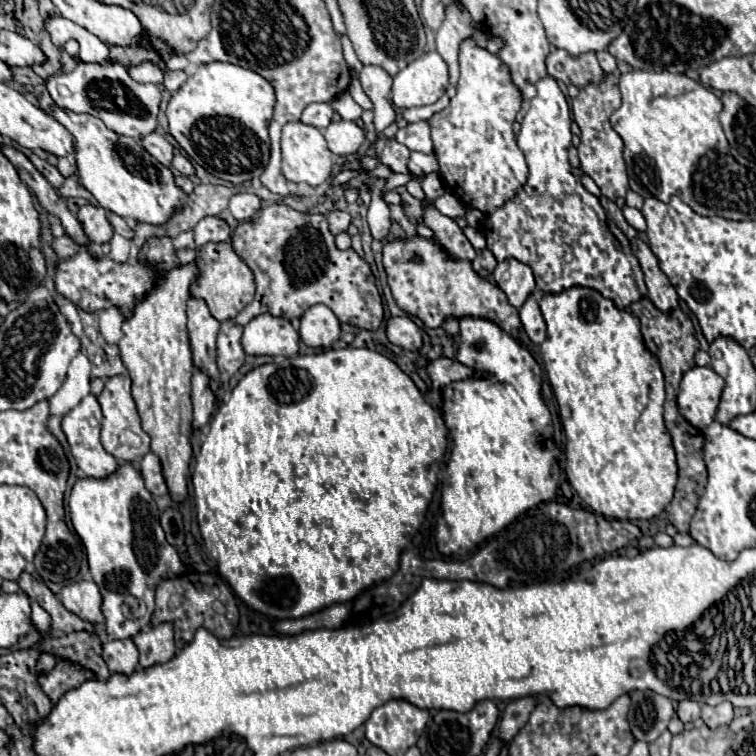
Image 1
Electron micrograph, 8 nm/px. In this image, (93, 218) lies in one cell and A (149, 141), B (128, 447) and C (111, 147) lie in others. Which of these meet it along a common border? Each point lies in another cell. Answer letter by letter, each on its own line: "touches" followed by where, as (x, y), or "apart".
A: apart
B: apart
C: touches (102, 206)

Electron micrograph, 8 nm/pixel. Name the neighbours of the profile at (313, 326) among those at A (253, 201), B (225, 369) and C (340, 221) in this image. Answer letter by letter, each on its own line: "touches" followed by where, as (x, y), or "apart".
A: apart
B: touches (322, 304)
C: apart

